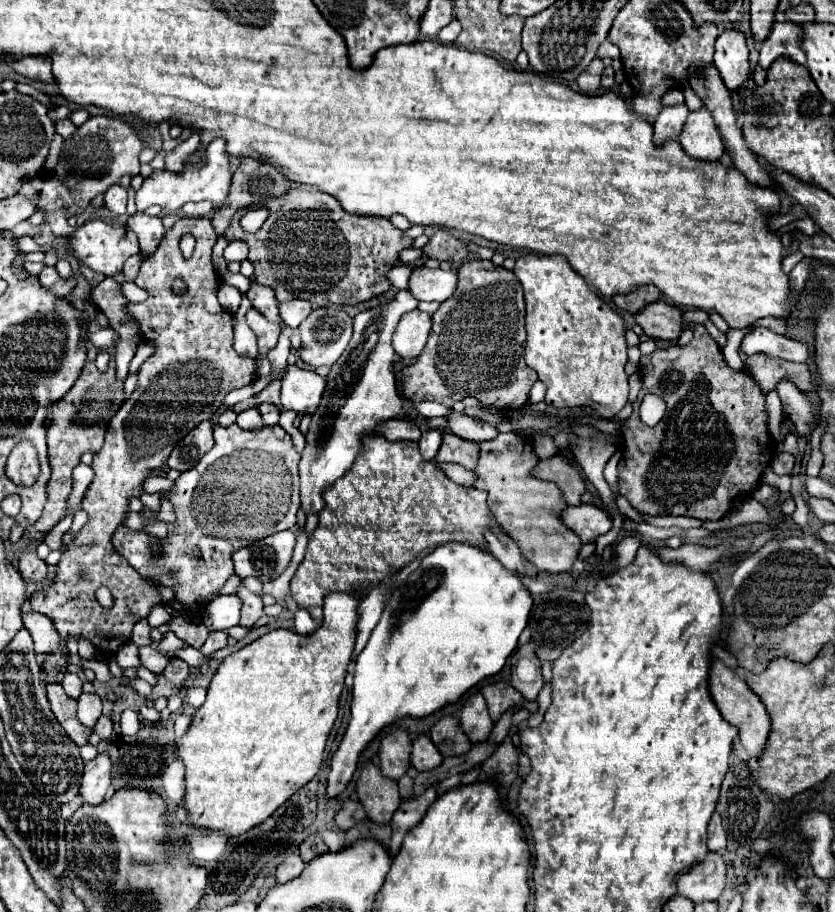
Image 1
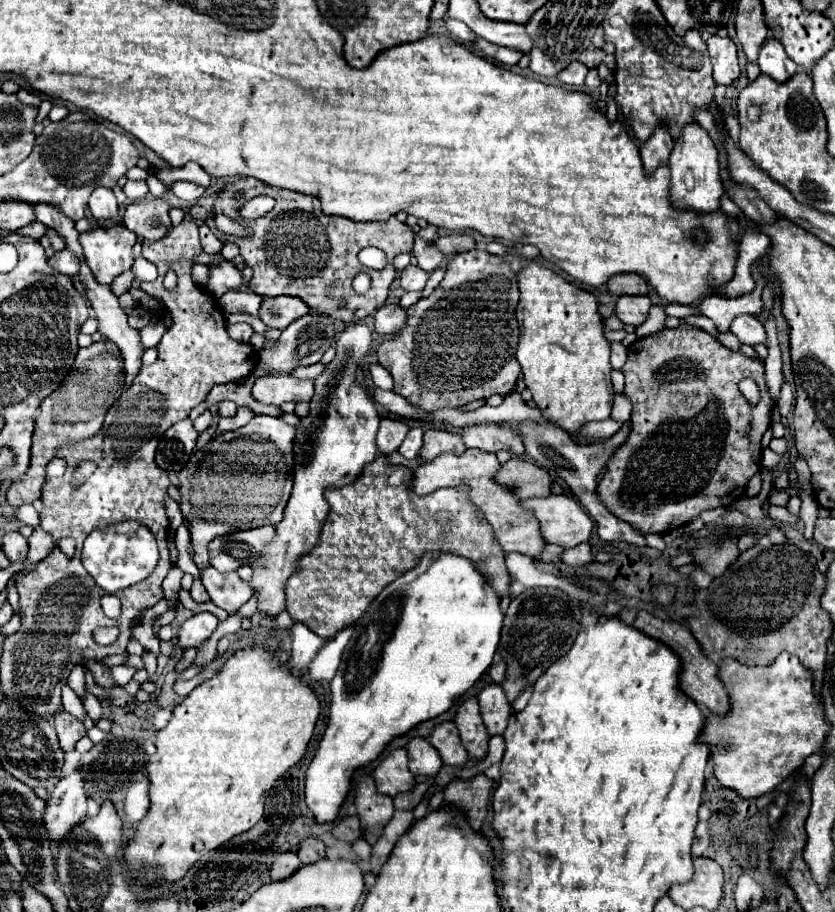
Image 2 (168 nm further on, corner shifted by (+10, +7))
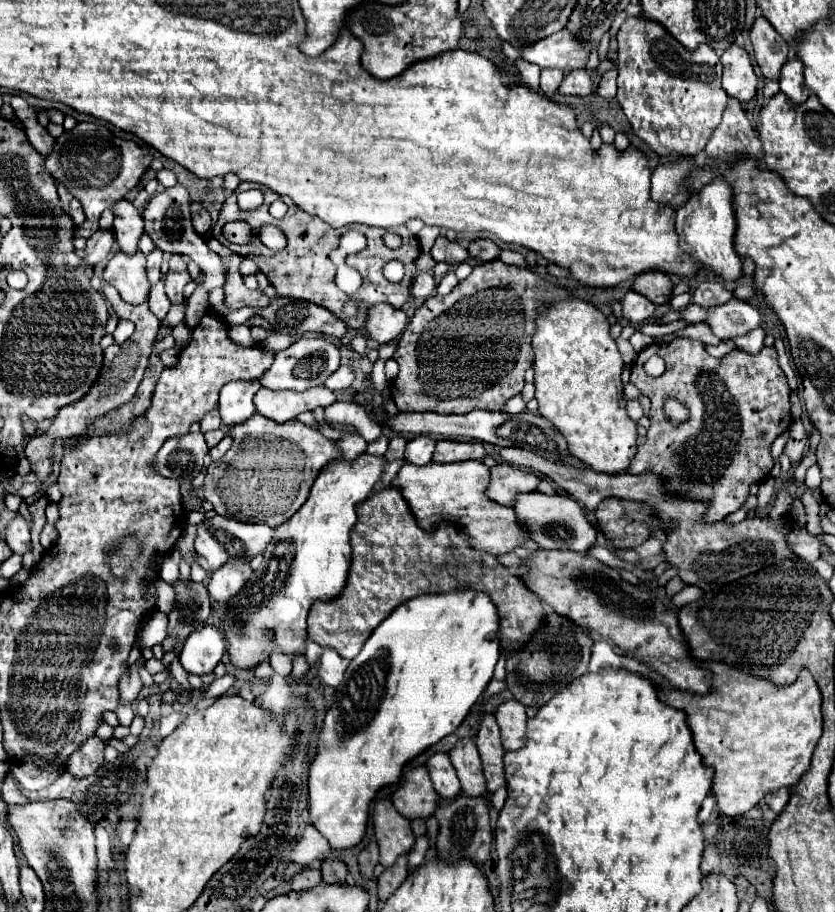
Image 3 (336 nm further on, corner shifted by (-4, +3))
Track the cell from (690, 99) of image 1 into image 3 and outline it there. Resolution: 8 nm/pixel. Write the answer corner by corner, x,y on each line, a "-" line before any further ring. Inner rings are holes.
728,99
722,121
714,129
704,151
724,165
744,155
750,155
758,161
762,159
762,141
758,131
748,121
740,101

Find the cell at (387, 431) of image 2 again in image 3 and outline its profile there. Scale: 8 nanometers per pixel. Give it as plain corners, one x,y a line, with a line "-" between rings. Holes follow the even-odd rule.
394,437
390,443
388,443
388,451
386,451
386,459
388,461
394,461
394,459
404,459
404,445
406,445
406,439
404,437

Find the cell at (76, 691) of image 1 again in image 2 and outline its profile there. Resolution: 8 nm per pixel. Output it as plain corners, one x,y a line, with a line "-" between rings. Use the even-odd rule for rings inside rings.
68,685
62,689
62,707
68,709
74,717
84,719
84,707
82,707
82,701
80,701
80,697
78,697

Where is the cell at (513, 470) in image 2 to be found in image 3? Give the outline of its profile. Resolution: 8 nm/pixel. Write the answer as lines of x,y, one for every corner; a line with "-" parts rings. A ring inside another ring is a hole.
498,463
490,467
490,483
486,487
486,497
490,497
498,505
510,505
518,493
530,493
536,491
536,485
540,483
540,477
534,473
528,473
520,467

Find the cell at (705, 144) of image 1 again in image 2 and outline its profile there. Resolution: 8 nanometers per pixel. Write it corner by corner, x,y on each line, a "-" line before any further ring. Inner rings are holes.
688,123
682,127
680,137
674,141
668,165
672,173
670,197
676,209
694,209
700,213
710,213
720,207
720,195
724,193
724,185
720,179
718,149
710,135
698,123

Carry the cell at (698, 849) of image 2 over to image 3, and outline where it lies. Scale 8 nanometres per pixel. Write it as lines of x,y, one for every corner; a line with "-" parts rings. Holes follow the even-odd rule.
706,845
706,847
704,847
704,853
702,853
700,871
702,871
704,875
716,873
716,871
718,871
718,865
720,865
720,857
718,857
718,851
716,851
716,845

